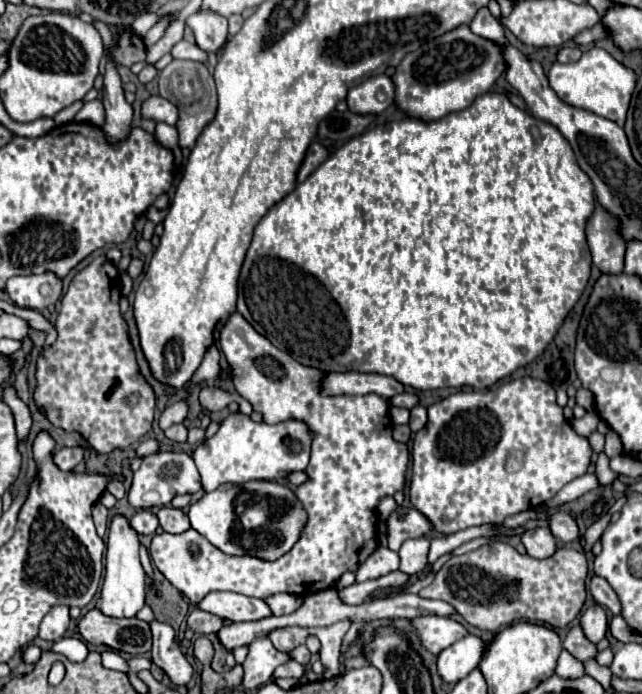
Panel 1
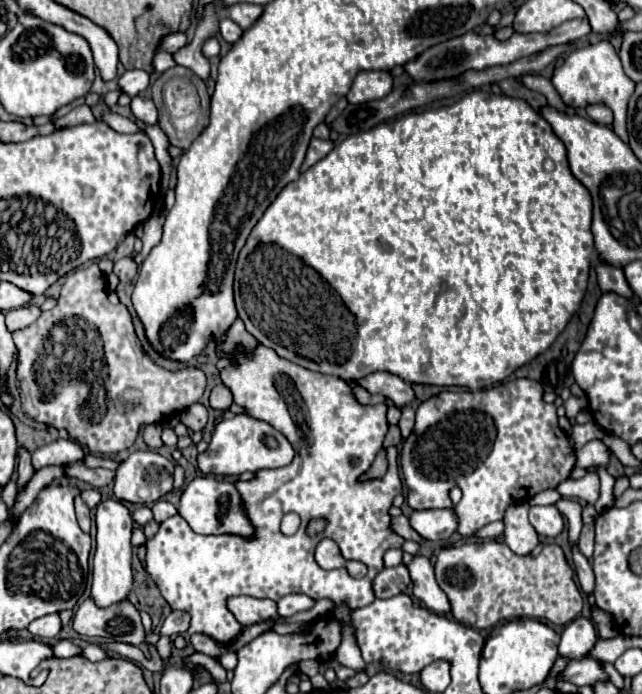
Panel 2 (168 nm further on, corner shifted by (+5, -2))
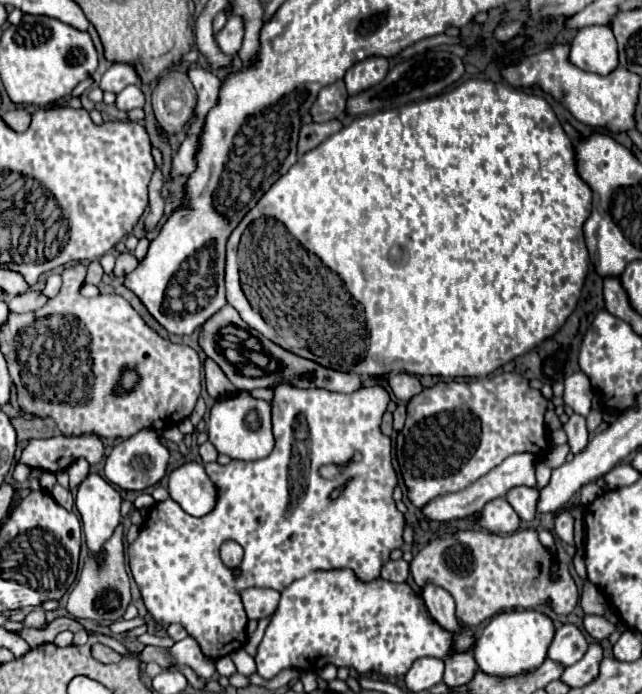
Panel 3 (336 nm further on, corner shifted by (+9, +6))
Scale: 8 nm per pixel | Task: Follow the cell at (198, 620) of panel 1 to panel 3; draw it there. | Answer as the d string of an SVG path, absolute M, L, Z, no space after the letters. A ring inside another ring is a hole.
M136 617L135 619L129 621L124 619L118 620L118 622L114 622L114 624L112 624L109 628L113 634L120 634L144 625L144 619L142 617Z

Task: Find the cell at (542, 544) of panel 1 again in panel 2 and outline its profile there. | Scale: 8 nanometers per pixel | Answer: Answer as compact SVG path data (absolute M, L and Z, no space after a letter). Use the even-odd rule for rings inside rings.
M514 502L506 508L504 514L504 542L510 546L516 554L530 554L534 546L540 542L536 530L532 530L532 524L528 522L528 508L530 504Z

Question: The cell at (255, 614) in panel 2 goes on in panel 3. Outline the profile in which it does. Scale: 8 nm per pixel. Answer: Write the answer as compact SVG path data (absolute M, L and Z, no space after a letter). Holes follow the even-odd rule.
M248 588L240 592L246 616L250 620L260 620L264 616L270 616L280 600L280 594L270 588Z

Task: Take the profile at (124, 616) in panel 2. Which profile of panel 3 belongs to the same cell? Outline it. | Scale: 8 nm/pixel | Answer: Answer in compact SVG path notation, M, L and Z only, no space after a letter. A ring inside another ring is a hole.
M122 524L116 528L114 536L106 542L104 564L98 564L94 558L88 558L76 588L68 596L68 612L76 620L94 620L104 626L110 626L124 618L124 612L130 604L130 578L124 566L124 544L122 544Z

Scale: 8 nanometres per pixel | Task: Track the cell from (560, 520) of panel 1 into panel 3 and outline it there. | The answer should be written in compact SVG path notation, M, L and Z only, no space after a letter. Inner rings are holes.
M518 486L512 488L506 494L506 500L512 504L512 508L516 510L516 514L522 520L534 520L536 518L536 502L538 502L540 494L536 488L526 488L526 486Z

